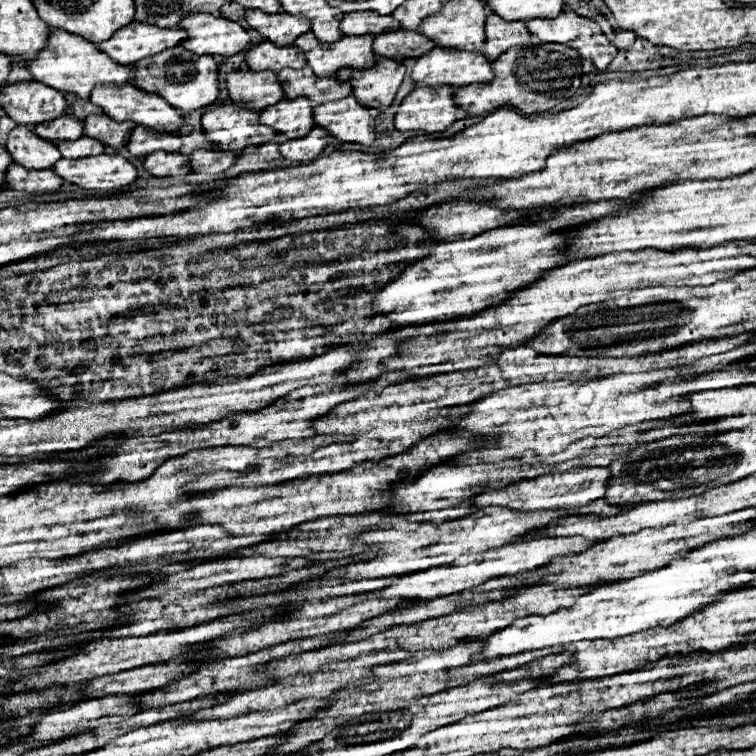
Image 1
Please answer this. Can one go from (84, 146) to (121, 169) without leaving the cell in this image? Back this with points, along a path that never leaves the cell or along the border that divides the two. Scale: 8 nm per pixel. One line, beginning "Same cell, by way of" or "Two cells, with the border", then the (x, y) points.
Two cells, with the border (63, 157), (69, 159), (80, 159), (88, 156), (97, 156), (103, 153), (107, 153), (109, 151)

